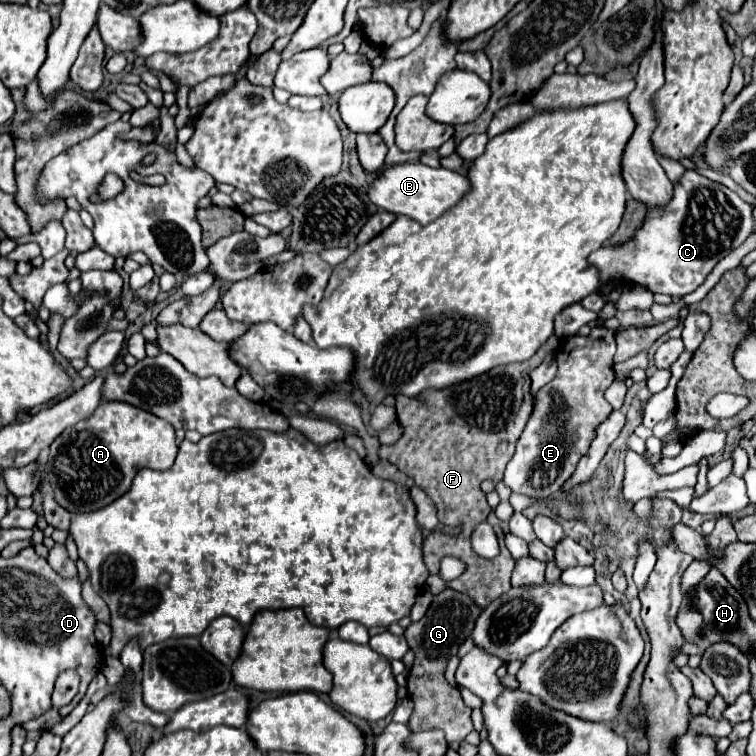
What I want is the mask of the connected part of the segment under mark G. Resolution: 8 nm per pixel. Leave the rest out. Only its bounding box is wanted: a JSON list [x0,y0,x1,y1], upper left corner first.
[405,591,481,743]

